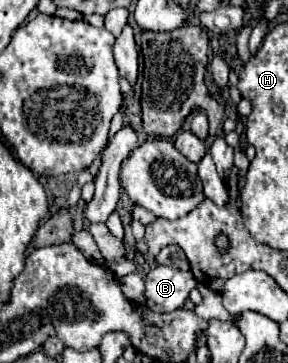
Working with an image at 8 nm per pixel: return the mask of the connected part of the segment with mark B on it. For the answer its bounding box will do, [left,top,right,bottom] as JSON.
[145,266,197,314]

